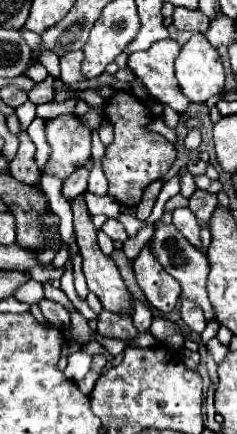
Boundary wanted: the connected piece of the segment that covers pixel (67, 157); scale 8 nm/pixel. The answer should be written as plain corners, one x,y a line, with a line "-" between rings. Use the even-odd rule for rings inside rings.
62,115
46,121
46,137
52,147
52,157
46,173
66,179
76,171
76,165
90,157
90,129
74,115

